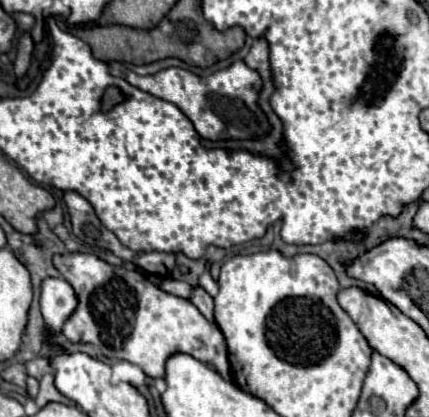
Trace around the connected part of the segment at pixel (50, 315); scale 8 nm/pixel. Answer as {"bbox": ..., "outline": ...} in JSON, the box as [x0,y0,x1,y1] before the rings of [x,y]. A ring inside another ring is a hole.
{"bbox":[39,278,77,336],"outline":[[[45,278],[41,282],[41,298],[39,298],[41,314],[45,326],[61,336],[61,326],[77,308],[77,296],[73,286],[65,282],[65,278]]]}

